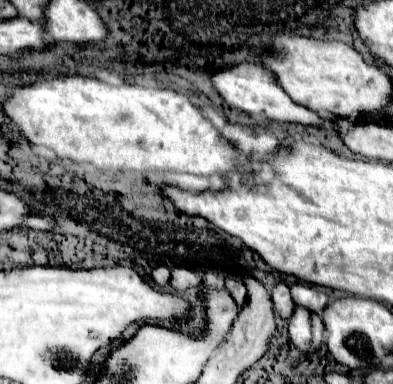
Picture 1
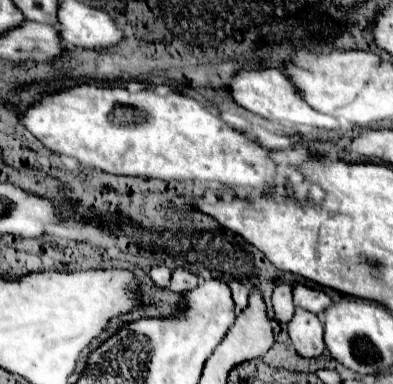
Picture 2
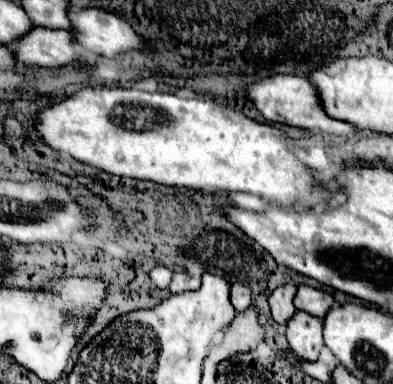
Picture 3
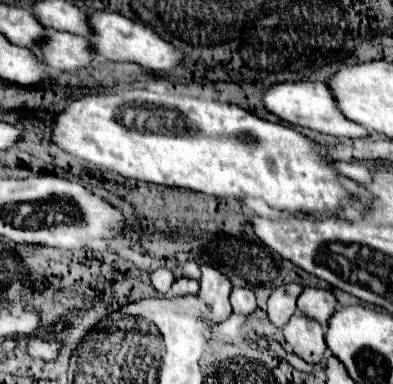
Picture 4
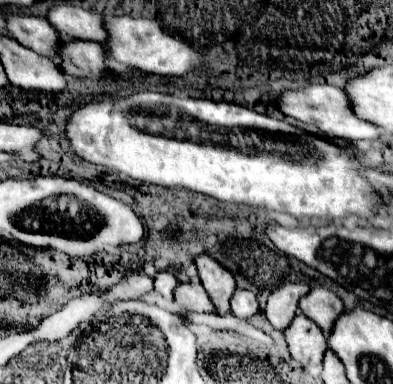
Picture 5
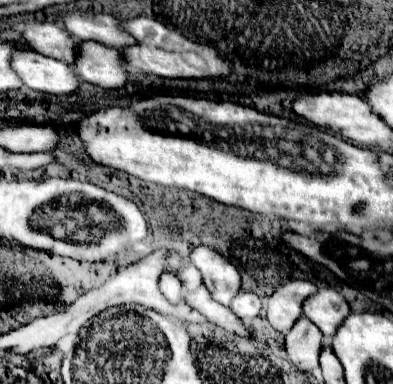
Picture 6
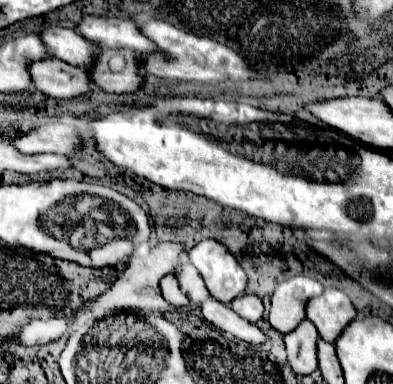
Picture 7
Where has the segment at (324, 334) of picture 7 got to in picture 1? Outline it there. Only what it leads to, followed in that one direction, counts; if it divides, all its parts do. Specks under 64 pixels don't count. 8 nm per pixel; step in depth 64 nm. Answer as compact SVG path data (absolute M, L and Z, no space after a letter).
M292 284L292 286L290 286L290 292L292 292L294 304L304 306L304 308L308 308L310 312L316 312L316 314L320 314L320 312L326 308L326 304L328 304L328 296L326 296L322 290L316 290L316 288L312 288L312 286Z

